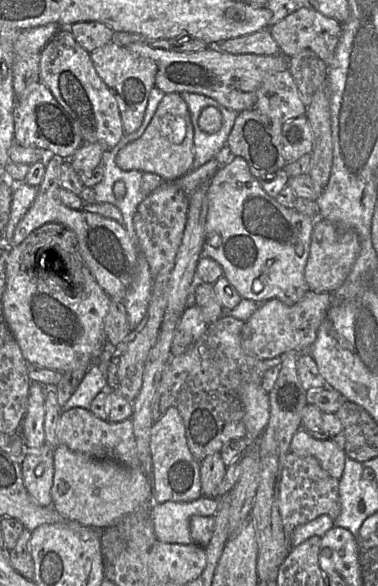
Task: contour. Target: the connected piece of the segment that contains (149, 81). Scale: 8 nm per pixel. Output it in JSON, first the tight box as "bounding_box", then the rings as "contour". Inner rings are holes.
{"bounding_box":[90,41,157,134],"contour":[[[116,41],[95,49],[90,55],[95,70],[118,102],[125,134],[137,131],[143,123],[150,92],[155,87],[157,64],[150,58],[131,52],[127,46]]]}

